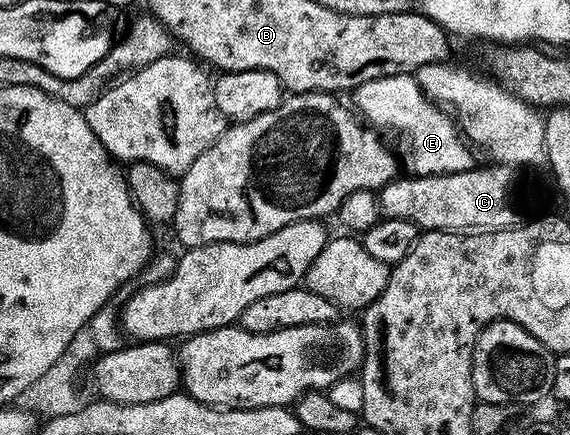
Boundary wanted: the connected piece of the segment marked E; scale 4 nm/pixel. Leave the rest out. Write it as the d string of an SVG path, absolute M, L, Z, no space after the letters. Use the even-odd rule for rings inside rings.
M399 73L374 79L370 83L362 83L358 88L351 90L350 97L355 112L371 128L385 134L397 133L408 144L408 154L402 157L402 161L403 164L404 161L408 164L409 174L429 177L439 173L461 173L477 168L478 161L472 158L473 146L462 136L457 122L424 92L424 88L413 74Z

